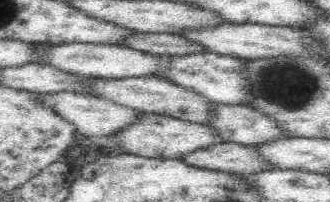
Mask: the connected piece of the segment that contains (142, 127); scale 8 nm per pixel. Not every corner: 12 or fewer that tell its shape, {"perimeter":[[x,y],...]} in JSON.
{"perimeter":[[147,114],[112,137],[128,154],[183,160],[228,143],[210,125]]}

